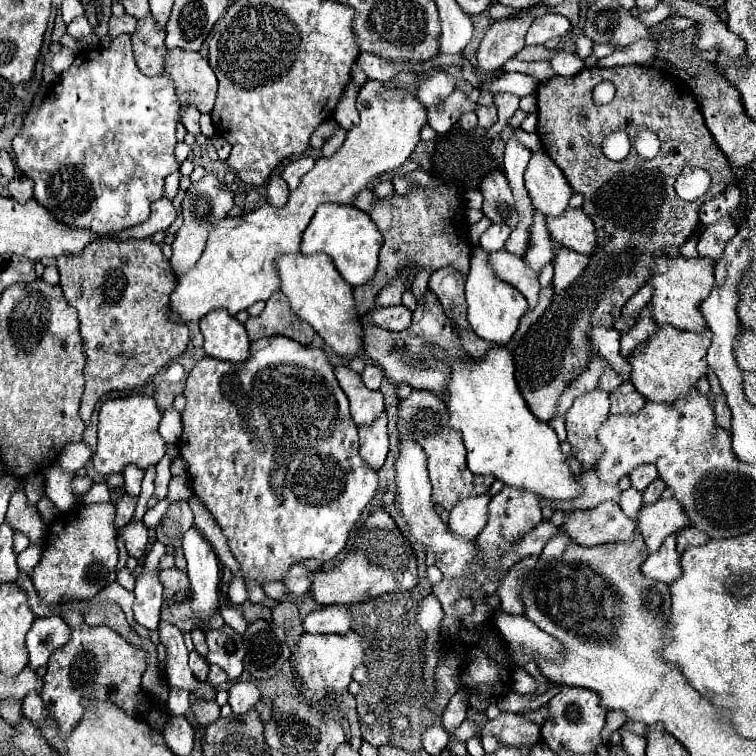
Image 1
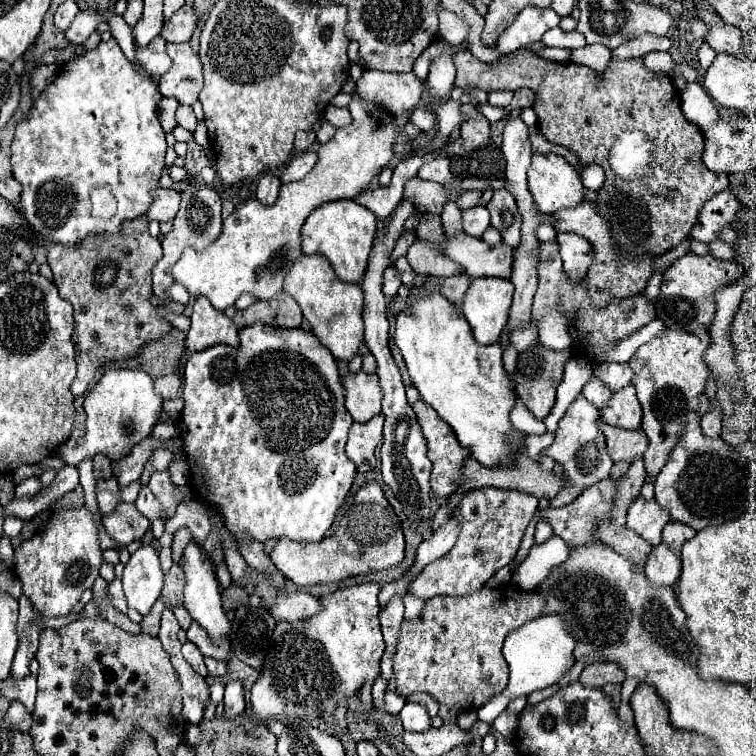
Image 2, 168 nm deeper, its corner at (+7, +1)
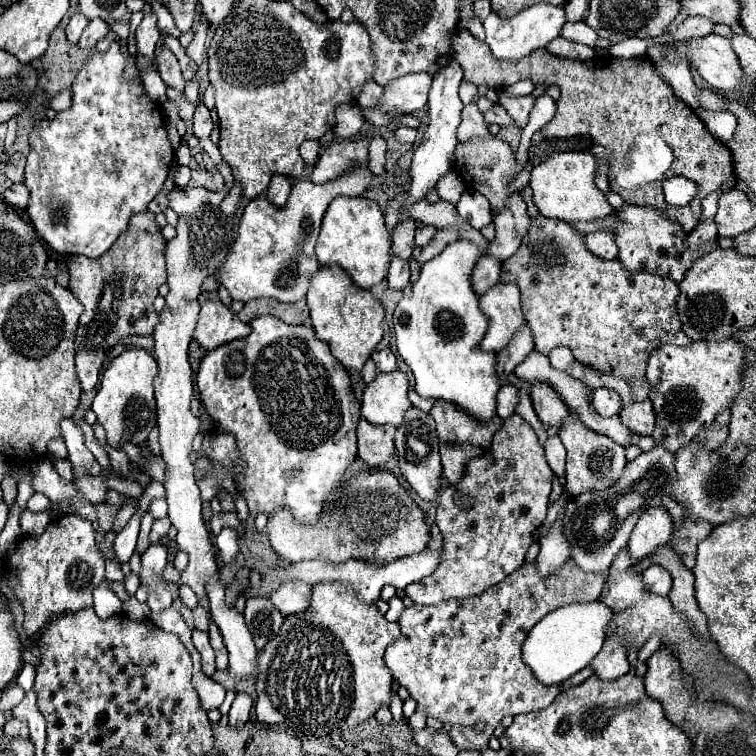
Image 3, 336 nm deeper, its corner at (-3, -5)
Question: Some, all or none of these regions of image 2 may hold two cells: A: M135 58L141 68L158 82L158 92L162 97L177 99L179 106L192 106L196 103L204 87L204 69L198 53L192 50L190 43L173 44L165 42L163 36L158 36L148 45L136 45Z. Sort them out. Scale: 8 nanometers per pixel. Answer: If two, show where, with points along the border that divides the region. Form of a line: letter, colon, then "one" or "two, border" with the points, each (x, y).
A: two, border (166, 42), (166, 54), (171, 63), (169, 68), (156, 80)

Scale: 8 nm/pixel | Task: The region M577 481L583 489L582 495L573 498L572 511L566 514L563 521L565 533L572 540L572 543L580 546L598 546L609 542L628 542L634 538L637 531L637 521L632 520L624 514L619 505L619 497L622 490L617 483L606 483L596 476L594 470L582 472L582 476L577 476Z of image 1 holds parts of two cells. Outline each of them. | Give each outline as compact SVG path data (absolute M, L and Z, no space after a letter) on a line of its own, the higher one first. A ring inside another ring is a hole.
M594 470L582 472L582 476L577 476L577 481L581 484L583 493L579 497L573 498L572 504L574 506L572 506L572 510L588 510L608 500L619 503L622 490L617 483L603 482L596 476Z
M610 500L601 502L598 506L588 510L578 509L566 514L566 519L563 521L562 526L572 543L580 546L628 542L634 538L637 531L637 521L626 516L619 503L611 502Z

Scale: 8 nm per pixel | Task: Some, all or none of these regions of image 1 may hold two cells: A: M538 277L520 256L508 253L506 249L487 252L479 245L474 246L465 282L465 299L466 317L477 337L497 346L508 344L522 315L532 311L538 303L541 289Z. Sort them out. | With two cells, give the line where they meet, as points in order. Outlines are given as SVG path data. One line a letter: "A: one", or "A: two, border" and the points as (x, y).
A: two, border (487, 252), (486, 261), (491, 270), (518, 290), (529, 309)

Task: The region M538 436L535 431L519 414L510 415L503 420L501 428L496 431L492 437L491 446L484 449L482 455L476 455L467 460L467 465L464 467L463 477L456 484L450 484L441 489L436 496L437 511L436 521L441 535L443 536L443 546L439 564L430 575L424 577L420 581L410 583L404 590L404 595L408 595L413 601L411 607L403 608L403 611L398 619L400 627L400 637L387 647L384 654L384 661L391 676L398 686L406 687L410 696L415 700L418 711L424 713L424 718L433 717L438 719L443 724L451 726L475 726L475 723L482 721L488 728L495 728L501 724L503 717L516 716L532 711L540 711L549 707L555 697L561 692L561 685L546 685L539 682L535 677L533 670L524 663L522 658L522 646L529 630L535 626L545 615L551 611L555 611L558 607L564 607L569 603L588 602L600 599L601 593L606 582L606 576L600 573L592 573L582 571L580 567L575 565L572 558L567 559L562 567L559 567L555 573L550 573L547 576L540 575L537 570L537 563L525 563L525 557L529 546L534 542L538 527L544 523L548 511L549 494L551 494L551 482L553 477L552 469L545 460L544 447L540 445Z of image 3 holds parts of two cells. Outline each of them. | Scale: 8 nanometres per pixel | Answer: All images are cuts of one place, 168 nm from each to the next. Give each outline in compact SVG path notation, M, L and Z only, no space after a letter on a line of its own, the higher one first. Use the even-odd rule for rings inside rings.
M519 414L510 415L492 437L491 446L484 449L482 455L467 460L461 480L438 492L434 523L443 536L440 561L430 575L405 588L404 595L408 595L413 604L435 605L448 599L474 597L523 565L537 529L546 519L554 472L545 460L544 447L539 444L537 437L523 417Z
M572 558L555 573L540 575L537 563L525 563L496 585L474 597L448 599L435 605L413 604L403 608L398 619L400 637L387 647L384 661L398 686L406 687L424 718L433 717L451 726L475 726L482 721L488 728L501 724L503 717L516 716L549 707L561 692L561 685L539 682L524 663L522 646L529 630L545 615L569 603L600 599L606 576L582 571Z

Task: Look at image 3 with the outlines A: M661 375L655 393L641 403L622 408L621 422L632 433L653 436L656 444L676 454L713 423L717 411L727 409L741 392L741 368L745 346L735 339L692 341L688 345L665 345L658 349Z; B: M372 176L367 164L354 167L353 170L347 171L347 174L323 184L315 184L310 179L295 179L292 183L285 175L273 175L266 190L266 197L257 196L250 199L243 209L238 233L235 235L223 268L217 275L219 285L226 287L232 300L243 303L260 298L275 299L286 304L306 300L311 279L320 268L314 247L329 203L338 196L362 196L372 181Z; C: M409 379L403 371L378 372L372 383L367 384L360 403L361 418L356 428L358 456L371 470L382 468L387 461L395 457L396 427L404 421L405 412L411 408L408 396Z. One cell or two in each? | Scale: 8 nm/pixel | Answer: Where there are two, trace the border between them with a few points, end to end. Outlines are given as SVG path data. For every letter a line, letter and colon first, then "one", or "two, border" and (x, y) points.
A: two, border (651, 401), (650, 403), (655, 415), (655, 427), (652, 435)
B: two, border (292, 183), (283, 206), (274, 204), (265, 198)
C: two, border (362, 415), (375, 424), (392, 425), (395, 428)

